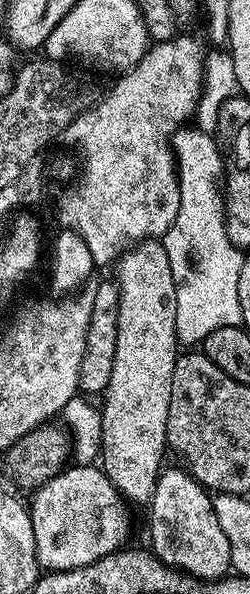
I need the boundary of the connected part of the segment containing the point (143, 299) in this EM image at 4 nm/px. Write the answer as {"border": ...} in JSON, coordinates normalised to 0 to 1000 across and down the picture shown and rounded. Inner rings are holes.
{"border":[[[592,402],[520,414],[456,448],[452,471],[476,481],[468,517],[468,598],[452,598],[452,631],[436,652],[404,665],[404,788],[480,830],[496,845],[600,852],[604,835],[644,791],[652,761],[672,761],[668,707],[676,658],[692,658],[692,618],[724,593],[708,567],[708,505],[696,497],[688,451],[648,404]]]}

